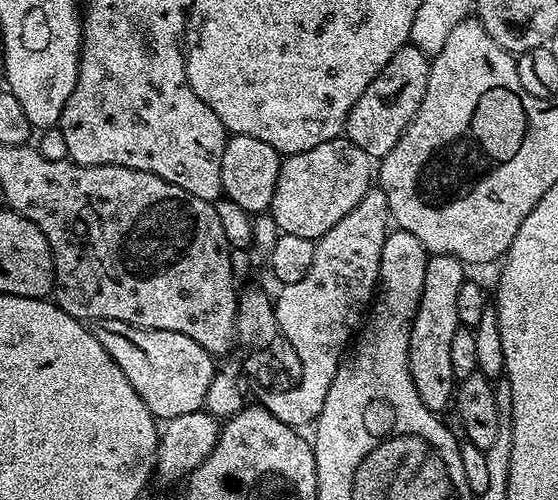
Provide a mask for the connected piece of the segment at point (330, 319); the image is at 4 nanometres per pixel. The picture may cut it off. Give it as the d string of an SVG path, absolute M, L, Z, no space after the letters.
M380 185L370 186L369 191L359 201L359 205L355 205L355 209L351 209L351 213L343 217L343 221L331 225L331 229L327 229L327 233L316 240L315 261L311 261L311 269L307 269L307 273L300 281L284 284L280 288L281 292L275 295L277 330L283 336L284 342L295 349L295 354L303 365L303 377L292 389L269 393L273 395L263 399L264 407L272 415L279 417L283 425L305 429L308 423L309 426L316 424L317 418L323 413L323 401L327 401L331 381L335 381L335 373L346 358L347 348L355 332L362 326L367 308L374 302L381 277L383 245L390 230L391 216L387 205L387 193Z

